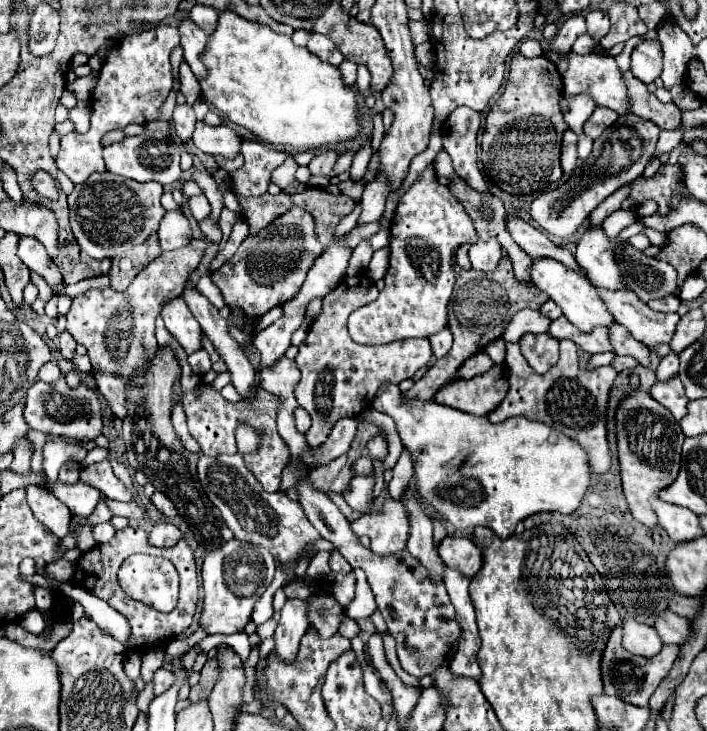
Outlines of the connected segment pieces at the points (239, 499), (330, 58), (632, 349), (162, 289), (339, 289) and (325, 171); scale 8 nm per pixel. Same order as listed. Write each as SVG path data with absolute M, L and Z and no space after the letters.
M239 453L217 457L201 455L197 471L205 495L221 511L225 523L235 533L235 537L265 547L279 563L295 561L303 555L305 545L319 537L317 529L313 529L309 519L305 519L301 505L283 495L281 491L267 493L265 489L261 489L253 473L245 467L245 461Z
M313 33L311 39L309 39L309 43L307 43L307 49L309 49L313 55L317 55L321 61L325 61L325 63L329 63L329 65L335 65L335 67L339 67L341 61L345 59L345 57L341 55L341 51L335 47L335 43L333 43L329 37L325 37L325 35Z
M615 323L613 327L609 327L609 337L613 339L613 347L615 347L617 355L629 355L629 357L637 359L639 365L649 367L649 363L651 363L649 349L643 343L637 343L625 327Z
M189 247L165 251L133 279L129 291L119 293L109 287L89 289L73 299L73 305L67 313L67 331L77 343L87 347L93 373L103 371L129 379L133 371L145 369L145 363L151 361L157 351L155 317L161 313L167 301L181 297L183 287L189 275L197 269L201 257L203 251Z
M365 275L345 277L341 281L341 285L337 285L329 295L325 295L325 299L323 299L323 313L313 321L313 325L309 329L309 335L307 335L305 343L299 347L299 355L295 357L295 361L297 361L299 369L301 369L301 381L295 387L295 399L297 399L299 407L303 407L311 415L311 429L305 433L307 451L301 455L301 461L309 469L317 467L317 457L313 455L313 449L321 447L327 441L331 427L339 419L361 415L371 405L371 399L375 397L377 389L385 381L389 381L389 383L401 383L405 379L415 379L417 371L421 367L427 367L429 361L431 361L431 347L429 347L427 339L405 339L405 341L397 341L397 343L391 343L391 345L375 347L375 345L359 345L359 343L355 343L349 337L349 333L347 333L347 317L355 309L371 303L373 295L379 295L379 291L377 291L375 283L371 279L367 279Z
M327 151L327 153L321 153L321 155L315 155L309 163L309 171L311 175L329 175L333 165L335 165L335 159L337 155L333 151Z

